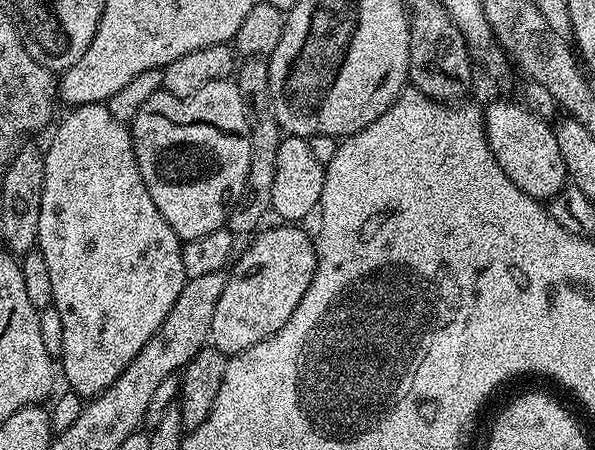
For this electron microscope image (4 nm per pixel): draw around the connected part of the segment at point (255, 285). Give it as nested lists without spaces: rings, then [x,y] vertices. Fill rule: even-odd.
[[[300,225],[280,226],[284,227],[265,226],[251,240],[253,243],[244,252],[239,252],[238,258],[227,272],[226,289],[222,289],[222,297],[218,297],[210,336],[211,346],[217,347],[223,355],[241,355],[243,351],[258,345],[263,339],[276,335],[278,329],[282,329],[282,325],[290,321],[294,309],[298,309],[298,301],[302,301],[306,289],[310,289],[310,281],[316,272],[316,244],[313,236],[307,235]]]

